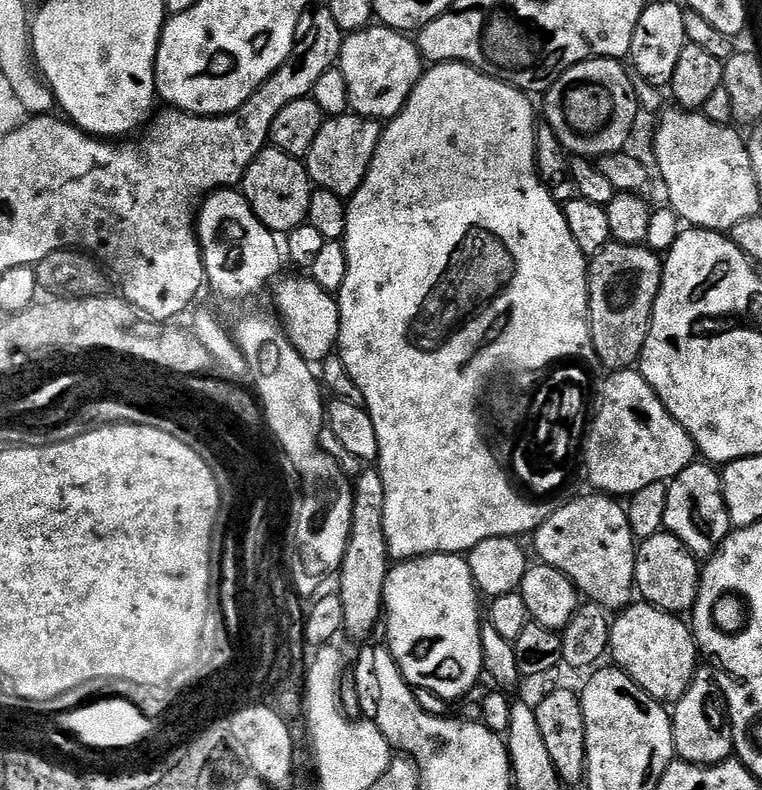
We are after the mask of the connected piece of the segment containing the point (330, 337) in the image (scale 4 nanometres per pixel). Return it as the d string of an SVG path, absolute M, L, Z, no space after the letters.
M310 278L283 280L275 285L276 304L280 307L278 319L288 334L288 341L304 360L323 362L327 356L333 355L340 339L340 305L337 297L319 288Z

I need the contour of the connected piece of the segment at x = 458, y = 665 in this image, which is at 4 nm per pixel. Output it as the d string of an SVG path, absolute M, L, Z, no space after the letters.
M460 554L418 556L393 563L388 569L384 587L383 615L388 616L388 641L386 647L402 674L421 693L433 692L444 700L456 700L464 696L484 672L482 650L482 604L476 583L472 580L467 559Z

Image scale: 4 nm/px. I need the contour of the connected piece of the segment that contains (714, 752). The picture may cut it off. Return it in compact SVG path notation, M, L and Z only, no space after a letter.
M697 671L691 686L682 699L675 701L671 709L672 737L676 756L691 764L717 764L733 755L732 725L725 712L725 702L720 695L712 673Z

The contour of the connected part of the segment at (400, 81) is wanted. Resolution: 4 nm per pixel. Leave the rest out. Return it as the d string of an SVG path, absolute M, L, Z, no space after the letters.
M369 26L360 32L350 32L340 47L338 67L346 78L346 90L351 111L377 122L387 122L404 109L404 103L416 89L426 64L420 49L407 35L394 28Z

